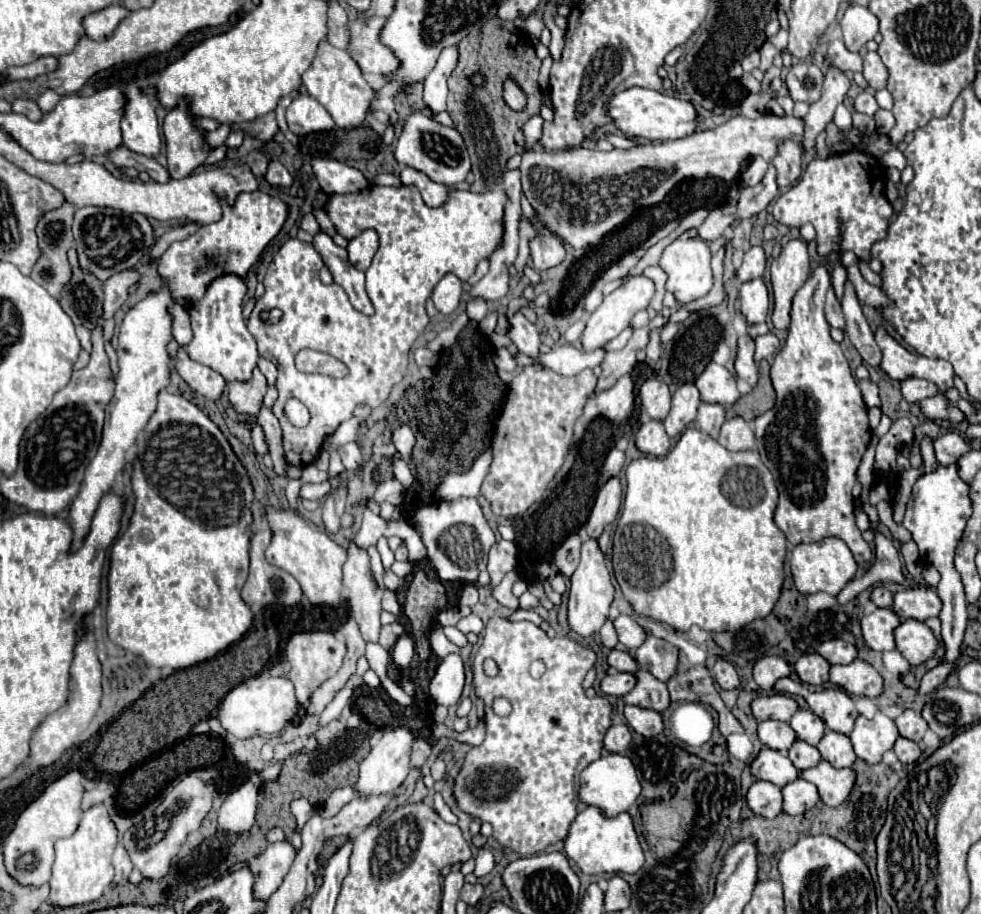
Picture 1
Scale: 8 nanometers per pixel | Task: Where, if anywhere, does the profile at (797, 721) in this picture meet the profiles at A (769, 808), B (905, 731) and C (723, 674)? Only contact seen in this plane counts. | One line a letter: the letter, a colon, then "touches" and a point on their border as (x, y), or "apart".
A: apart
B: apart
C: apart

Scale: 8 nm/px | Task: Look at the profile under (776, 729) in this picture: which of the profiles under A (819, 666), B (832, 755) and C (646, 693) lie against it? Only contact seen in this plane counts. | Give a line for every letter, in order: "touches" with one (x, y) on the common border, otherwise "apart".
A: apart
B: apart
C: apart

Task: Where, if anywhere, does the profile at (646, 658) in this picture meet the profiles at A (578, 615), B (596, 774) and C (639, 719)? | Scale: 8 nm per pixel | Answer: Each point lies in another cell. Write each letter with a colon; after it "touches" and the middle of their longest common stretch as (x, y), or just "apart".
A: apart
B: apart
C: apart

